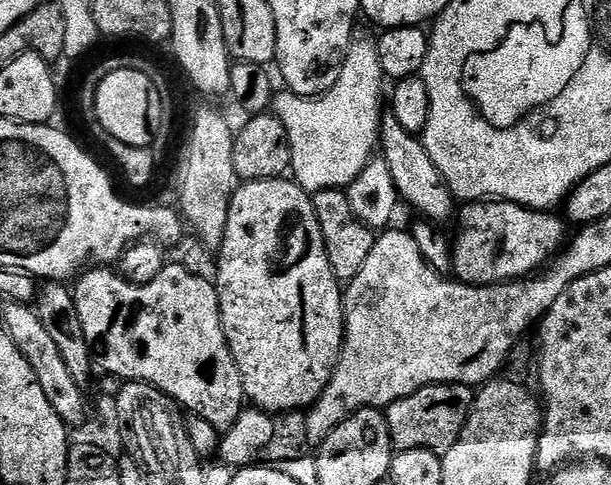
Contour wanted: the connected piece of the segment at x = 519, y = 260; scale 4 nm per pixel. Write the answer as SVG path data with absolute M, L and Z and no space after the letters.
M472 201L459 208L458 219L459 215L460 228L451 248L452 270L461 283L487 285L527 279L555 259L566 243L566 223L556 213L534 211L517 203Z

